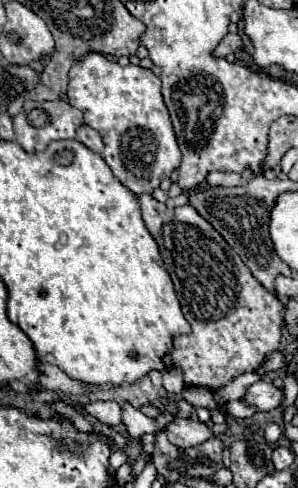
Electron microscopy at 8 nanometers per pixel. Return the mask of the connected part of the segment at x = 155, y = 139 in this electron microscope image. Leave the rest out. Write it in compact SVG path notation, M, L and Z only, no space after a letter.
M89 53L69 71L67 101L81 109L85 123L101 133L105 143L101 157L133 193L153 193L159 181L179 167L181 151L163 103L161 79L151 69L139 65L121 67L101 53Z

